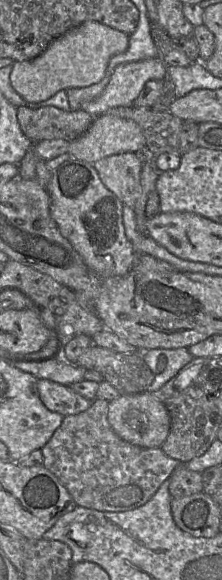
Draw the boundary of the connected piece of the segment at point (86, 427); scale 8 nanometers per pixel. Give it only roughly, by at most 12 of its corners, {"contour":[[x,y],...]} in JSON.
{"contour":[[108,404],[64,416],[42,466],[78,506],[146,504],[180,462],[122,440]]}

